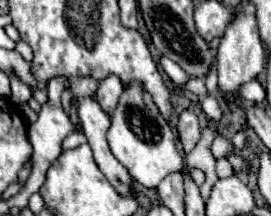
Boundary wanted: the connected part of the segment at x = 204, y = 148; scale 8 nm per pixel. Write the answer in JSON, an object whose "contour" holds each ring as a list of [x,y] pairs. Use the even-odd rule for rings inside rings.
{"contour":[[[204,128],[204,130],[202,130],[202,136],[200,136],[200,140],[198,140],[198,144],[196,144],[196,148],[188,154],[188,164],[190,164],[192,168],[200,168],[200,170],[206,174],[206,182],[200,186],[200,194],[202,194],[204,198],[210,196],[212,184],[218,180],[218,176],[216,176],[216,172],[214,172],[214,162],[216,162],[216,160],[214,160],[212,152],[210,152],[212,140],[214,140],[212,130]]]}

